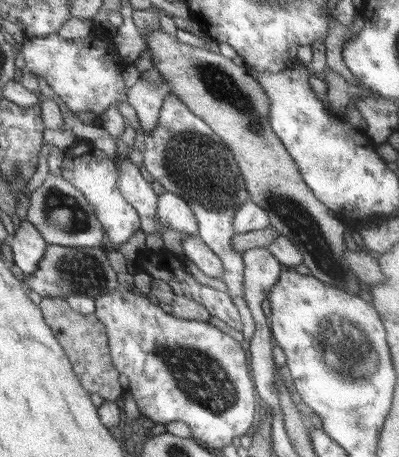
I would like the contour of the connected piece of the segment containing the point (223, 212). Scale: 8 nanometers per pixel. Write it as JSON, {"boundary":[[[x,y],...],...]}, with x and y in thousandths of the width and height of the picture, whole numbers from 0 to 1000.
{"boundary":[[[431,206],[409,217],[391,278],[381,287],[361,287],[358,293],[363,319],[353,337],[366,374],[414,409],[414,418],[449,425],[479,446],[496,479],[496,519],[519,530],[519,538],[559,571],[564,597],[556,597],[556,611],[571,626],[571,639],[584,648],[607,646],[614,635],[609,624],[614,575],[609,556],[584,543],[584,519],[591,516],[586,479],[594,460],[629,435],[629,425],[581,328],[539,284],[496,252],[481,247],[449,212]]]}

